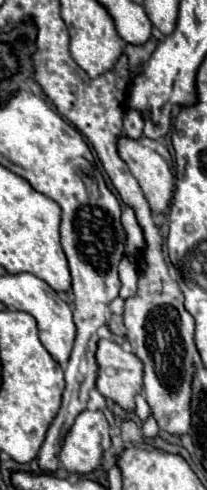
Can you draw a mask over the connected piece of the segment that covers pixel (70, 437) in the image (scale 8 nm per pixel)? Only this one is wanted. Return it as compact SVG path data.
M84 410L64 438L60 464L70 474L90 474L100 468L104 450L110 448L110 426L100 410Z

